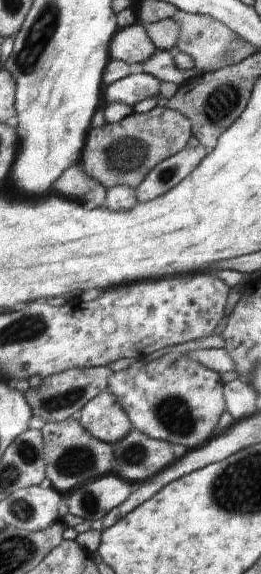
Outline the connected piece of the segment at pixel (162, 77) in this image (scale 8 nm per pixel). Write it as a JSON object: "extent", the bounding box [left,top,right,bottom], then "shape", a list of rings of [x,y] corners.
{"extent":[137,50,199,85],"shape":[[[157,50],[157,53],[145,61],[137,65],[138,71],[153,75],[160,81],[169,81],[177,85],[187,84],[190,80],[197,77],[199,71],[196,68],[191,68],[189,71],[181,71],[179,67],[175,67],[172,51]]]}

